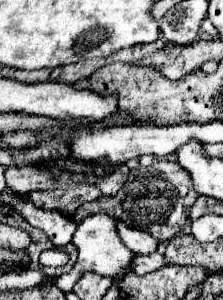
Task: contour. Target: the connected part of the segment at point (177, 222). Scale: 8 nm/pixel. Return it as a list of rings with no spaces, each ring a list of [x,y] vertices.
[[[156,160],[148,168],[138,166],[130,170],[128,182],[116,196],[100,196],[98,200],[80,206],[74,212],[72,220],[78,222],[82,216],[104,212],[124,220],[132,228],[150,232],[158,242],[166,242],[182,232],[184,222],[188,220],[188,208],[192,208],[198,196],[200,194],[196,192],[196,188],[192,188],[192,176],[188,176],[188,172],[184,172],[184,168],[176,164],[176,160]]]

